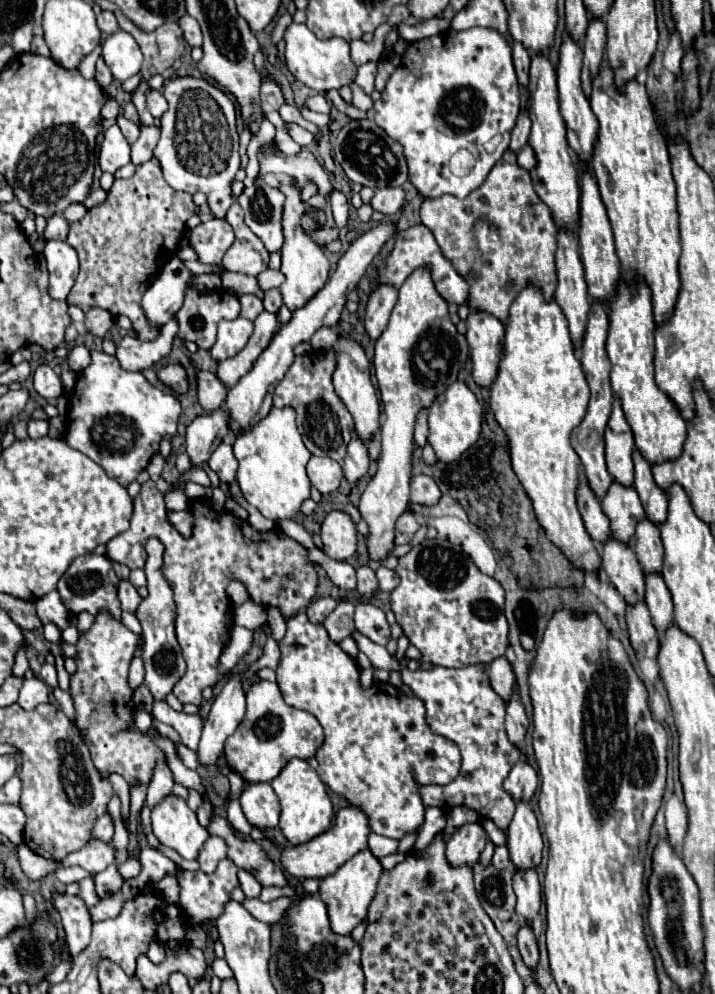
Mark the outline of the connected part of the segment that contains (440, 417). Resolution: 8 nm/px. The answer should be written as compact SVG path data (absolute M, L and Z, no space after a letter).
M456 381L430 407L428 425L430 425L428 443L432 445L438 461L454 463L472 443L476 443L482 429L482 407L470 389L462 381Z

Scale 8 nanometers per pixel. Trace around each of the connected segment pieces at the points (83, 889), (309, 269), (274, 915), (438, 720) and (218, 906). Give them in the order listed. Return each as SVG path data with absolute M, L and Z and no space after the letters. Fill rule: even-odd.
M84 877L82 881L78 881L78 885L80 885L80 897L86 901L86 905L98 903L98 895L96 895L96 891L94 891L94 881L92 881L92 877Z
M266 175L264 179L268 179L268 183L272 183L272 187L278 187L286 193L286 203L284 203L284 217L282 217L282 227L284 227L284 245L282 245L282 273L286 275L286 281L280 285L282 297L284 297L284 305L290 311L296 311L300 307L304 307L328 281L328 259L324 255L324 251L312 243L312 239L308 239L308 235L302 231L300 227L300 215L312 207L308 207L306 203L300 201L298 191L294 189L294 179L288 179L288 175Z
M282 897L282 899L276 899L276 901L272 901L272 903L262 903L260 899L244 899L242 901L242 905L256 917L256 919L260 919L262 923L274 923L274 921L278 921L282 915L284 915L284 911L288 911L290 907L294 907L298 901L294 901L294 899L290 899L290 897Z
M362 601L356 605L354 621L356 621L356 633L352 637L358 643L358 649L368 655L368 659L372 661L372 665L376 669L386 669L386 671L398 669L402 673L404 683L408 687L416 689L414 695L424 701L424 705L428 709L426 721L430 725L430 729L434 733L444 735L446 739L452 739L454 743L458 743L458 749L462 753L462 769L454 781L450 781L448 785L442 785L442 787L434 787L434 785L420 787L420 795L422 795L424 805L426 807L438 807L438 809L450 809L450 807L466 805L468 809L474 809L480 817L492 819L502 831L506 831L510 821L512 821L516 805L512 803L512 797L508 797L508 793L504 791L502 781L508 777L510 769L514 767L514 763L520 759L522 753L516 751L516 747L512 747L512 743L508 743L508 737L504 731L506 705L492 691L490 679L484 671L484 665L470 665L464 669L452 669L452 685L446 685L446 681L450 681L450 673L442 671L442 675L436 681L440 685L432 685L432 669L430 671L426 671L426 669L408 671L408 669L400 667L400 663L386 651L386 647L382 647L390 639L390 627L388 627L388 621L386 621L386 615L382 609ZM412 683L420 683L420 687L428 687L426 693L430 693L430 695L422 695L418 691L420 687L412 685Z
M222 859L212 875L206 875L202 871L194 871L194 873L184 871L180 877L180 905L184 907L184 915L188 915L192 923L202 923L206 919L216 921L224 913L232 889L238 885L236 873L238 867L230 859Z

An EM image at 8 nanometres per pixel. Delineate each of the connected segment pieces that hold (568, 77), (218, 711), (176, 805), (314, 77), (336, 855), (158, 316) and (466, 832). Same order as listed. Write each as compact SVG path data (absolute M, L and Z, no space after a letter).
M568 31L562 37L560 45L560 61L558 61L558 93L560 93L560 113L566 121L568 127L568 143L576 151L578 159L584 163L590 163L590 153L592 153L592 143L596 141L596 115L592 115L590 103L582 91L580 85L580 69L582 69L582 49L576 39L568 35Z
M238 673L228 675L220 695L212 701L212 709L204 723L202 739L198 745L198 759L204 765L218 761L224 749L224 741L240 725L244 711L246 711L246 699L242 691L242 677Z
M170 795L152 811L152 829L162 845L174 849L184 859L198 859L200 849L210 837L198 823L196 813L184 799Z
M290 23L290 27L284 33L284 39L286 39L286 65L288 65L290 73L298 81L308 85L310 89L314 89L318 93L326 93L330 89L340 89L354 81L358 67L350 59L348 41L344 41L340 37L322 41L302 23Z
M356 807L340 809L334 825L328 831L310 839L308 843L286 847L282 851L282 869L286 869L296 879L324 879L334 871L338 871L350 857L354 857L358 851L366 847L368 833L370 833L370 825L360 809Z
M178 255L164 263L158 277L142 297L142 309L150 327L162 327L174 317L184 301L184 287L188 279L190 271L184 267Z
M472 823L472 825L464 825L458 827L454 837L446 843L446 859L452 867L474 867L478 863L478 857L484 849L488 841L486 831L482 829L482 825Z

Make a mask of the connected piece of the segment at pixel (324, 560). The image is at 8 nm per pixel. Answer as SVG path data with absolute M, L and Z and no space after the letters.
M306 549L306 557L310 559L312 557L312 563L320 565L328 577L332 579L332 583L340 589L356 589L356 571L350 563L346 561L334 561L330 559L324 551L318 551L318 549Z

